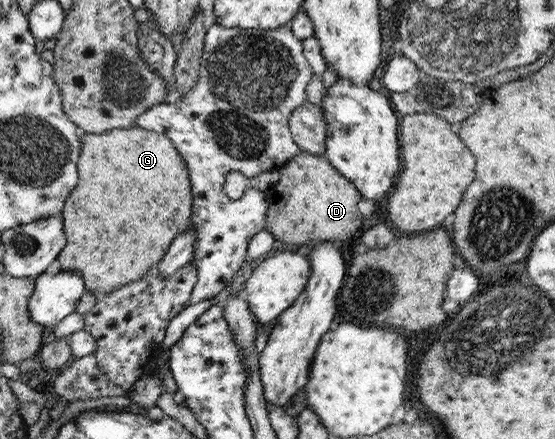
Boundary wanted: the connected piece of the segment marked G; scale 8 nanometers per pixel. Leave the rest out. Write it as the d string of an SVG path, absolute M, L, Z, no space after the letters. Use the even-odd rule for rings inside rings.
M133 126L101 134L86 133L83 141L79 160L81 184L69 198L65 210L69 246L60 254L59 259L62 271L82 272L88 290L98 298L138 281L155 269L158 262L166 256L171 242L192 226L195 196L186 161L165 134Z

